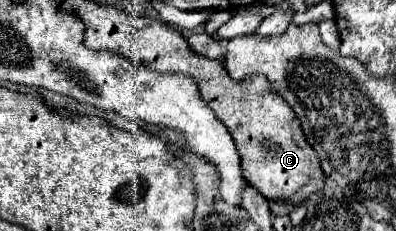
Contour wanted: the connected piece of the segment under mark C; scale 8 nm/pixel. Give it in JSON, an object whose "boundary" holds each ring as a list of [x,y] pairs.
{"boundary":[[[263,75],[233,83],[197,83],[201,99],[215,111],[217,119],[229,129],[241,155],[243,175],[269,201],[301,203],[325,185],[317,153],[303,139],[299,119],[293,109],[271,91]]]}

